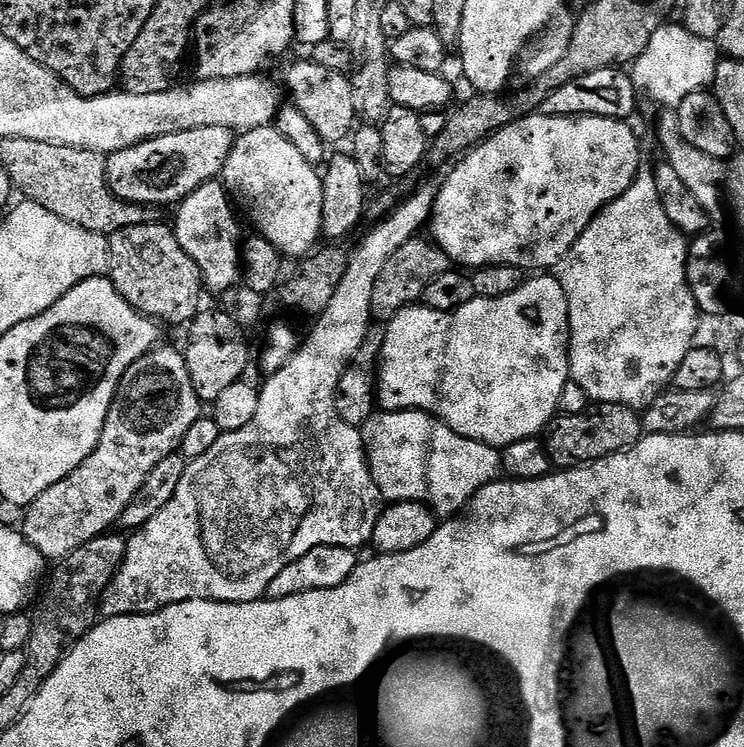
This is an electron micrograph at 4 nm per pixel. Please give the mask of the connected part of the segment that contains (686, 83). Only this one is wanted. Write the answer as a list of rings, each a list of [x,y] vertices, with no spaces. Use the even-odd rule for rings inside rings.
[[[669,22],[654,32],[650,45],[632,65],[630,75],[643,99],[672,110],[688,101],[691,95],[715,85],[719,61],[719,45],[715,41],[698,38],[682,24]]]

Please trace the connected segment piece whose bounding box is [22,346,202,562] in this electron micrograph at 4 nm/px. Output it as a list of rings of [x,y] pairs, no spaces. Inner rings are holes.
[[[157,346],[142,358],[138,358],[138,362],[134,362],[130,370],[126,370],[118,386],[114,402],[106,414],[98,446],[90,454],[90,458],[86,458],[82,466],[78,466],[78,470],[62,478],[62,482],[50,486],[50,490],[43,492],[33,504],[28,505],[28,517],[22,525],[24,535],[52,562],[63,560],[64,557],[74,554],[74,550],[86,546],[86,542],[105,535],[111,529],[108,527],[119,521],[126,506],[130,506],[130,502],[138,494],[138,490],[142,490],[142,482],[150,478],[150,470],[154,470],[154,466],[158,466],[162,458],[173,455],[179,449],[186,430],[190,430],[190,426],[194,426],[194,422],[201,419],[200,407],[200,395],[194,390],[190,370],[179,347]]]

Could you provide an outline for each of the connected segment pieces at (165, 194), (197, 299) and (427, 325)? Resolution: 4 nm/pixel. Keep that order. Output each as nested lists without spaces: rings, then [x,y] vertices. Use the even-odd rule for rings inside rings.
[[[202,126],[198,130],[175,132],[144,140],[126,150],[111,153],[106,160],[108,189],[128,206],[136,204],[179,205],[198,186],[217,179],[232,153],[234,133],[222,126]]]
[[[129,223],[107,237],[107,275],[118,289],[143,314],[157,322],[187,325],[205,307],[206,289],[198,266],[178,246],[171,227],[164,224]]]
[[[536,274],[525,279],[520,288],[501,297],[476,296],[466,306],[458,306],[453,312],[443,312],[424,307],[423,303],[413,304],[411,308],[398,310],[394,318],[387,321],[388,328],[382,335],[382,354],[378,369],[378,404],[386,412],[427,412],[442,424],[448,425],[456,435],[467,440],[477,440],[490,447],[503,450],[509,444],[539,437],[560,412],[560,399],[564,388],[570,382],[568,371],[568,303],[566,290],[552,274]]]

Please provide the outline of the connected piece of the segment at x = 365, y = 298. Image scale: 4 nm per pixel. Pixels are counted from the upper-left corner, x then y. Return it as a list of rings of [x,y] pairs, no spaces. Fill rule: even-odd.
[[[420,188],[413,196],[408,196],[399,201],[396,207],[388,213],[387,217],[371,225],[372,229],[360,240],[360,245],[351,249],[348,257],[348,269],[346,278],[342,278],[342,286],[338,286],[338,294],[334,294],[334,302],[326,306],[326,310],[320,313],[312,333],[303,337],[302,343],[296,349],[292,361],[278,372],[271,373],[268,381],[260,388],[258,398],[258,414],[250,418],[250,422],[242,430],[225,432],[214,442],[214,447],[208,453],[202,454],[202,458],[187,461],[182,482],[178,482],[178,490],[174,490],[174,498],[146,522],[144,528],[135,529],[127,537],[128,549],[122,566],[117,570],[116,576],[105,590],[102,597],[102,612],[105,617],[110,616],[138,616],[145,612],[157,612],[159,608],[174,606],[178,602],[190,602],[191,600],[217,600],[218,602],[230,602],[241,604],[242,602],[254,602],[263,600],[268,595],[270,582],[282,574],[290,562],[298,562],[302,554],[310,554],[310,550],[318,550],[318,546],[342,546],[353,550],[360,550],[363,544],[367,545],[374,534],[374,526],[378,522],[382,511],[381,494],[376,489],[376,483],[372,477],[372,470],[368,466],[368,454],[364,447],[364,438],[361,429],[354,424],[342,422],[342,418],[336,413],[336,391],[342,374],[348,369],[348,365],[356,356],[356,351],[369,339],[368,323],[373,323],[372,299],[374,298],[374,284],[378,282],[378,274],[382,274],[382,266],[390,262],[390,258],[397,250],[402,250],[406,242],[417,239],[420,227],[427,225],[432,219],[432,209],[436,206],[437,189]]]

